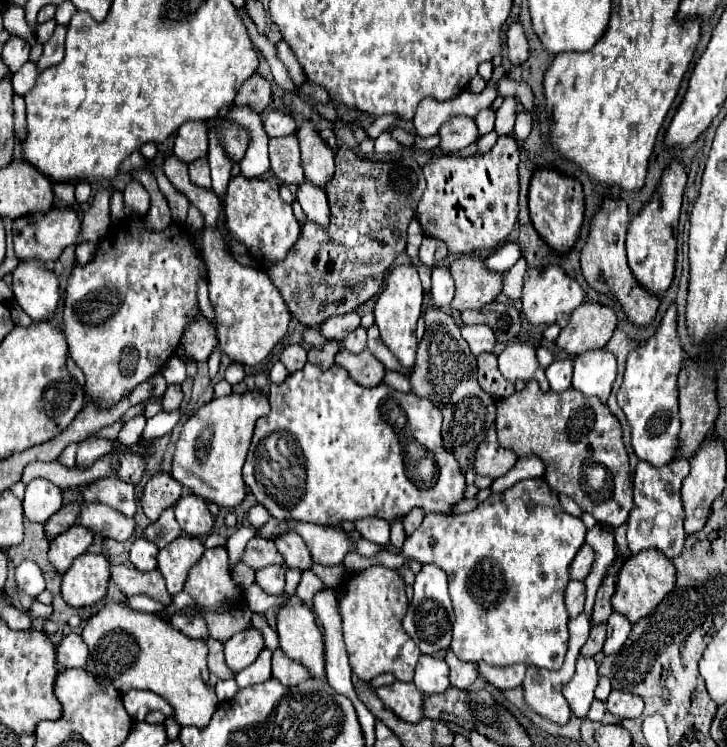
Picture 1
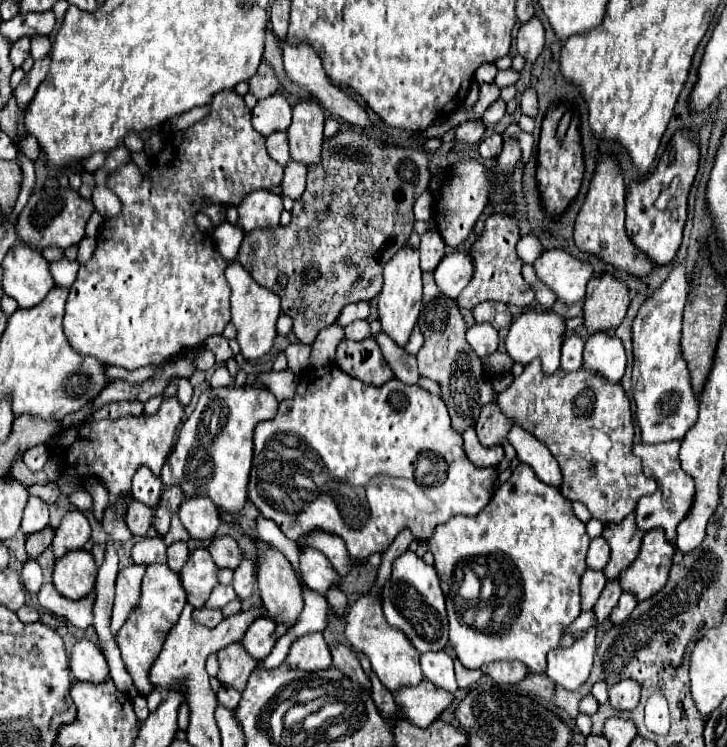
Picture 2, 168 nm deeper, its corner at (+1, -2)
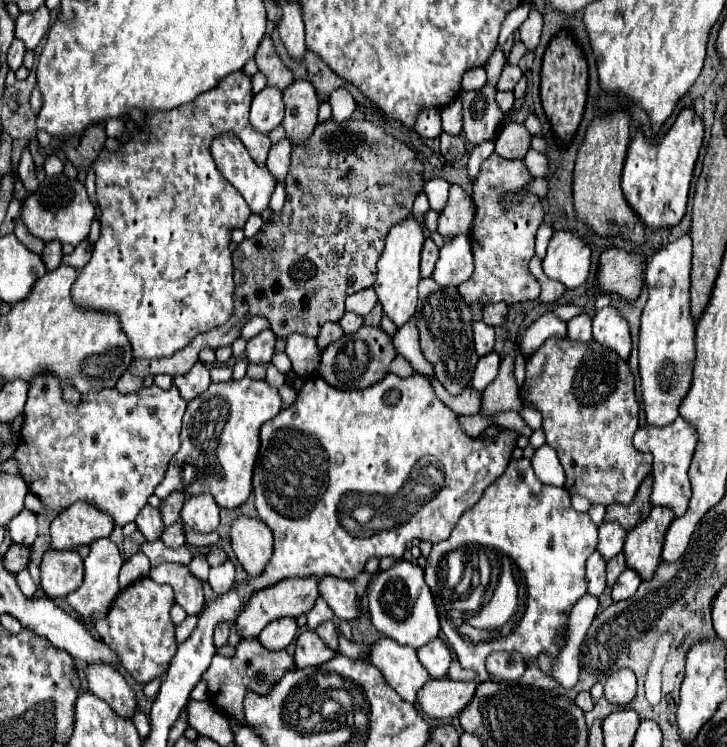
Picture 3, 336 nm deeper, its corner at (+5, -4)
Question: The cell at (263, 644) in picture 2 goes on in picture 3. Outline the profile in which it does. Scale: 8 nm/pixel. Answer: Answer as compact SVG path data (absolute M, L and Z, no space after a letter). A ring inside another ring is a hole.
M284 616L278 618L274 622L270 622L258 636L260 644L266 646L268 650L284 650L296 636L298 632L298 624L296 618L292 616Z

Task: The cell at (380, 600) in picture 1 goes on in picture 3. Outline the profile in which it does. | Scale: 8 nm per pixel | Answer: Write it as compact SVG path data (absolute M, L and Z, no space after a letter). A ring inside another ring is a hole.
M382 638L374 642L372 664L384 674L386 682L402 696L402 700L414 704L418 690L430 680L430 674L420 664L416 650L398 644L396 640Z

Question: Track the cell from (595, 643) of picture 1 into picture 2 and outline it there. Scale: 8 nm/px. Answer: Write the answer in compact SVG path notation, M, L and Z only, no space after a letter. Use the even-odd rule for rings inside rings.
M616 580L616 582L610 582L610 584L606 584L606 588L604 588L604 592L602 592L600 600L598 600L598 602L596 602L596 606L594 606L596 630L600 630L600 628L602 628L602 624L608 620L610 612L612 612L612 610L614 610L614 606L618 604L618 598L620 598L620 594L622 594L622 590L620 590L620 584L618 584L618 580Z

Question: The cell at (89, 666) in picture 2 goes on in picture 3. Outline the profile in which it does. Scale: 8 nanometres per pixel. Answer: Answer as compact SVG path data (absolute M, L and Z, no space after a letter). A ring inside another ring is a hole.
M90 664L86 678L92 694L108 702L118 716L132 720L138 710L138 698L118 670L104 664Z

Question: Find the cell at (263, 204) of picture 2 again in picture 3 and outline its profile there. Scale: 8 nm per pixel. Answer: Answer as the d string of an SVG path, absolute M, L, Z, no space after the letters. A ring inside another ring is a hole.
M226 132L226 134L220 134L214 138L212 146L210 146L210 152L214 156L214 164L216 168L222 172L222 176L244 196L244 200L248 202L250 210L254 214L260 214L264 208L268 208L268 200L270 200L270 194L276 186L276 178L270 174L270 170L266 166L258 166L248 150L244 148L244 144L240 142L238 136L234 136L232 132Z

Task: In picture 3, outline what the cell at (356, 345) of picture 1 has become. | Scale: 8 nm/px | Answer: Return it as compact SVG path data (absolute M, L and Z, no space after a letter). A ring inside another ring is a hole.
M346 312L344 314L344 318L340 320L340 326L342 326L342 330L344 332L348 332L348 334L352 334L352 332L356 332L360 326L362 326L362 316L360 314L354 314L354 312Z

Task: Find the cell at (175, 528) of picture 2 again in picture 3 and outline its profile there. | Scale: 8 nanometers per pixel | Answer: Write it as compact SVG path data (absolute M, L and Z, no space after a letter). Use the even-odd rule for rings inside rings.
M186 528L186 540L188 540L188 544L192 544L192 546L202 546L202 548L204 548L204 546L214 546L214 544L220 540L220 534L218 534L218 532L198 534L198 532Z

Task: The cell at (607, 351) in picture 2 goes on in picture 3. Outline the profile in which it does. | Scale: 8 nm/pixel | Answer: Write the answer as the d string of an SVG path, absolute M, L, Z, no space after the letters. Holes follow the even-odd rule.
M606 306L606 308L598 310L594 316L592 334L594 334L596 342L614 350L620 358L626 360L630 356L630 350L632 350L630 328L618 308Z

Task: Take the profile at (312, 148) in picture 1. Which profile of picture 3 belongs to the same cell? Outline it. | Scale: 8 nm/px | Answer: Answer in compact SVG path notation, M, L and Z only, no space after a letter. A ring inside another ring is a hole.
M294 80L284 90L286 116L282 126L286 130L286 138L290 142L304 142L312 134L318 124L318 106L320 100L316 96L314 86L308 80Z

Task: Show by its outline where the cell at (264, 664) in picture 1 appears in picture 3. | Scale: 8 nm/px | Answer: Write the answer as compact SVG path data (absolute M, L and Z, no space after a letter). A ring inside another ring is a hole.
M318 598L314 608L308 612L308 628L310 630L316 630L316 626L322 622L322 620L332 620L334 618L334 612L332 608L322 600Z

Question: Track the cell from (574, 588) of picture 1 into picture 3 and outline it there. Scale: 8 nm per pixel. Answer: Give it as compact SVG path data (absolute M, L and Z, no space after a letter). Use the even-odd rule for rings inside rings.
M592 552L586 562L586 580L588 580L588 594L600 596L606 588L606 560L602 560L600 552Z

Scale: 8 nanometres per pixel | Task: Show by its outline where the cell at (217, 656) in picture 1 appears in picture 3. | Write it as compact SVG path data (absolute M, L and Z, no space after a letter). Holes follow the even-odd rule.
M242 638L236 646L236 654L232 658L226 656L214 656L210 668L202 674L202 680L208 684L208 698L216 706L216 710L226 712L226 716L232 716L238 724L246 724L246 718L242 716L242 700L246 692L258 692L266 694L282 676L290 670L294 670L294 656L290 656L286 650L270 652L266 650L256 638Z

